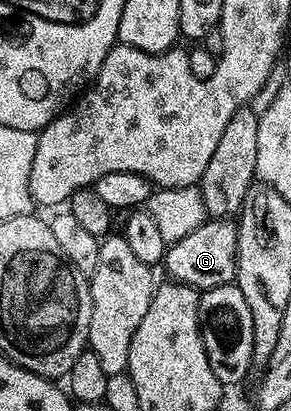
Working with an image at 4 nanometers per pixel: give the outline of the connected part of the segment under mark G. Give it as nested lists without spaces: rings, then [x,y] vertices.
[[[207,218],[200,229],[180,237],[180,241],[169,244],[166,249],[164,268],[171,280],[189,287],[198,288],[199,292],[219,287],[225,283],[234,283],[236,273],[236,241],[238,224],[230,219]]]

